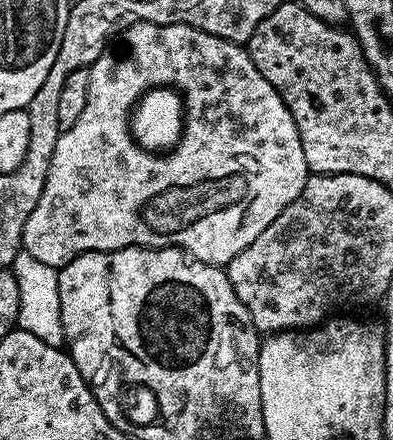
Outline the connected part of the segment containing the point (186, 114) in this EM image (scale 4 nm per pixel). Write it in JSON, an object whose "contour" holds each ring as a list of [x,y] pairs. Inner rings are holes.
{"contour":[[[138,21],[119,34],[107,46],[107,50],[89,66],[89,100],[85,102],[85,111],[81,111],[77,123],[62,130],[57,139],[57,147],[53,147],[53,159],[49,163],[49,175],[45,175],[41,199],[37,199],[37,207],[33,207],[29,219],[25,219],[23,249],[33,255],[33,259],[41,259],[41,263],[49,263],[49,267],[58,270],[82,253],[108,253],[134,245],[149,249],[164,249],[171,245],[175,249],[185,250],[190,257],[199,261],[225,267],[238,253],[245,251],[245,247],[249,247],[249,243],[253,243],[253,239],[257,239],[257,235],[261,235],[261,231],[265,231],[265,227],[269,227],[269,223],[273,223],[273,219],[277,219],[277,215],[281,215],[281,211],[285,211],[285,207],[289,207],[289,203],[297,199],[297,195],[301,195],[301,187],[305,187],[308,176],[309,170],[305,163],[305,151],[301,151],[301,135],[297,131],[297,123],[293,123],[289,107],[285,107],[273,83],[269,83],[269,79],[265,79],[265,75],[257,71],[253,59],[242,44],[226,41],[212,33],[194,29],[191,25],[158,25]],[[164,87],[176,90],[183,98],[183,133],[179,136],[178,143],[166,151],[142,149],[131,133],[132,112],[150,89]]]}

